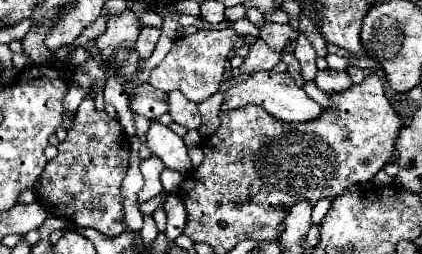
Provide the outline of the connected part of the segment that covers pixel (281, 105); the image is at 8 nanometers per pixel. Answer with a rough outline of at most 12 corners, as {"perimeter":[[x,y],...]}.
{"perimeter":[[253,72],[223,92],[221,110],[247,104],[283,122],[323,108],[287,72]]}

